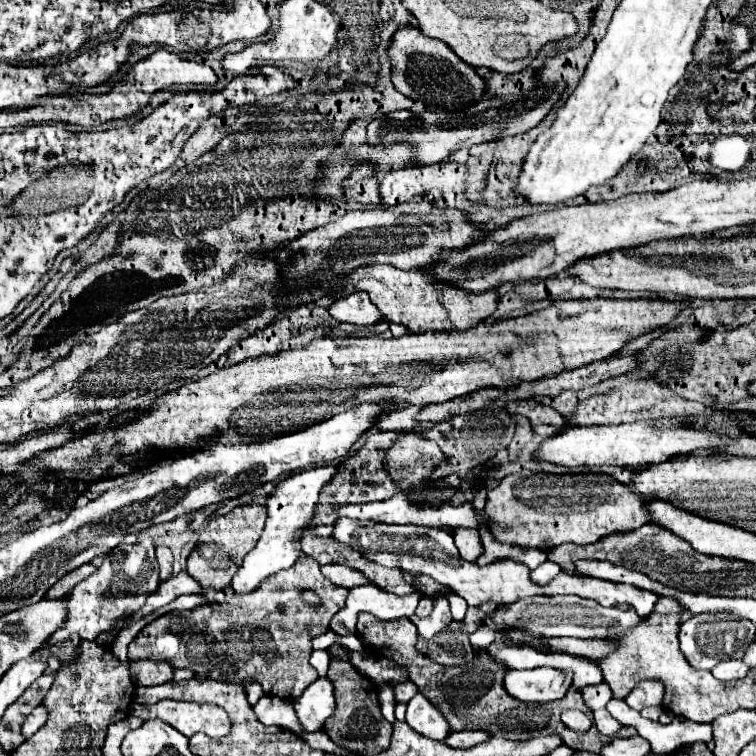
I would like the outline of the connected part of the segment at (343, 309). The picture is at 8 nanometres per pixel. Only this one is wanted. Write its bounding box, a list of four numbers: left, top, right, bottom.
[327,290,381,326]

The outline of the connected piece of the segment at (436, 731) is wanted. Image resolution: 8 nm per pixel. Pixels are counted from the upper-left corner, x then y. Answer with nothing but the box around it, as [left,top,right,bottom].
[407,694,451,740]

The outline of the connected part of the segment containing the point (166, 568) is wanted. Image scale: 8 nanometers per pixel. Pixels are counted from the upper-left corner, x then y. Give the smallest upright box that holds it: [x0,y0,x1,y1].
[157,546,173,580]

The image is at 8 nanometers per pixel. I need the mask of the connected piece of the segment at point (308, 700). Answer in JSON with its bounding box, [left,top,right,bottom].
[293,678,335,732]

